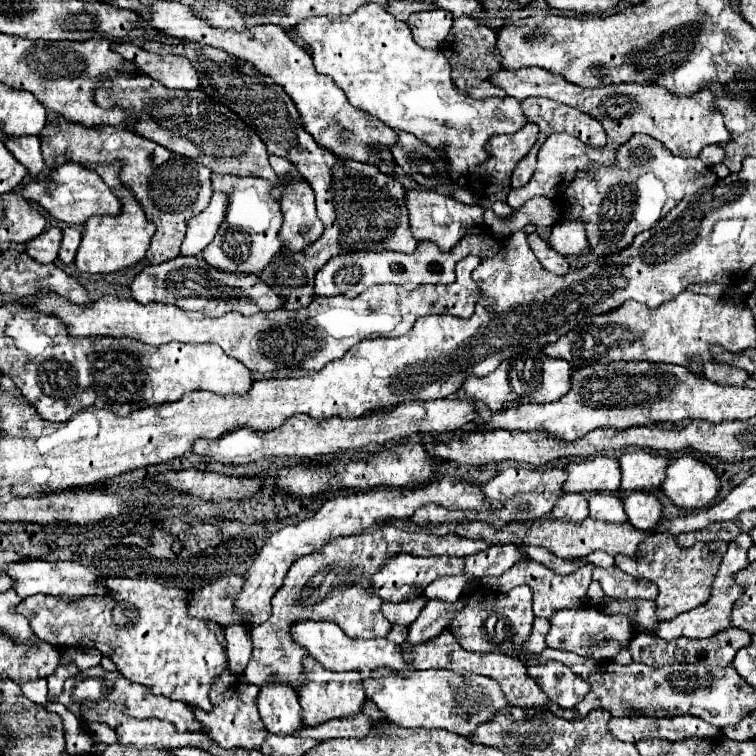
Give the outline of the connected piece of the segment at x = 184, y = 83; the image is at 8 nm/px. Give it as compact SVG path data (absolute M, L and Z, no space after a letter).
M113 44L113 48L125 60L133 60L143 74L159 80L167 88L181 88L181 90L201 88L199 72L185 56L175 56L175 54L161 56L133 44Z

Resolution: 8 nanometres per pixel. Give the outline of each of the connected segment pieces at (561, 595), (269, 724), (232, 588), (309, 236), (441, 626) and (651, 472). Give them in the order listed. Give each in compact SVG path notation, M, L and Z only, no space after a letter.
M521 560L519 564L515 564L515 568L507 570L505 574L501 574L501 576L487 576L487 578L481 578L481 582L485 586L497 590L497 592L509 592L515 586L527 584L533 590L533 596L535 596L533 598L533 612L535 612L535 616L549 618L557 610L583 610L583 608L591 606L591 602L587 598L587 588L591 584L591 574L593 574L593 564L581 566L579 570L563 576L563 574L557 574L557 572L549 570L547 566L535 562L535 560Z
M267 688L267 692L259 692L257 704L261 720L271 734L293 736L305 726L299 698L295 692L287 692L287 688Z
M233 574L205 584L201 590L193 592L189 616L207 618L221 626L245 622L249 618L249 612L235 610L235 598L243 588L243 584L245 578Z
M293 180L285 184L279 204L283 212L283 228L279 232L283 250L303 252L323 234L323 224L315 214L315 192L307 182Z
M463 598L457 600L455 604L429 600L425 604L425 608L421 610L419 618L411 624L407 642L421 644L421 642L427 642L427 640L439 636L445 630L445 626L451 622L451 616L455 614L455 608L459 608L459 604L463 604Z
M633 450L619 456L621 468L621 492L635 492L635 490L657 490L663 482L667 458L645 452Z

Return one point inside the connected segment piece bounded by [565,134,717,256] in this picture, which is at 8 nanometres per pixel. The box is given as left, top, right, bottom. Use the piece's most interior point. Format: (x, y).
(616, 202)

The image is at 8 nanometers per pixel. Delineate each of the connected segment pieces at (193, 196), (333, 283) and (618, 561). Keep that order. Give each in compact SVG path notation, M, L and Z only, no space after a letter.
M47 112L47 128L43 128L41 152L49 170L65 162L77 162L83 166L99 164L119 164L121 184L129 188L135 200L145 210L147 220L157 226L147 250L147 262L159 264L175 258L185 236L185 224L189 218L197 216L213 194L211 170L191 158L179 156L135 132L123 132L123 128L83 128L81 124L71 124L55 112Z
M491 234L465 236L451 252L441 252L431 242L419 242L413 254L399 252L347 252L331 258L315 276L317 296L347 296L355 298L373 284L401 284L407 290L415 290L423 284L451 284L455 280L455 264L469 254L479 258L493 258L499 252L499 242Z
M655 532L651 540L643 542L643 556L615 556L615 566L623 572L639 578L647 578L659 586L659 596L655 600L659 608L661 620L673 620L675 616L689 612L711 598L713 580L719 572L719 564L727 552L729 542L715 540L715 542L699 542L689 548L679 546L677 536L669 532Z

